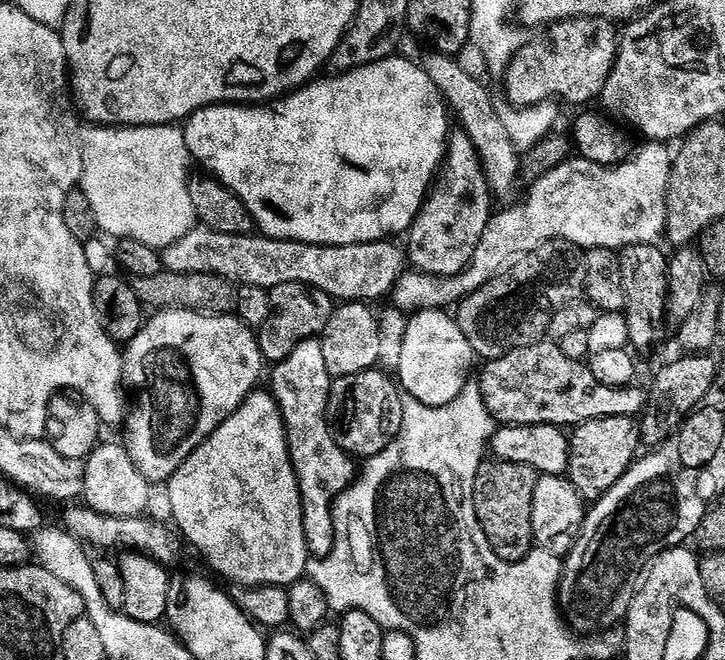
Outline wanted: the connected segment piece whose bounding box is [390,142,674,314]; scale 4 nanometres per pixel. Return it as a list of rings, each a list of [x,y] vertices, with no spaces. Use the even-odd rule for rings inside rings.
[[[644,142],[644,145],[641,148],[639,145],[623,164],[614,164],[611,168],[583,158],[565,160],[563,164],[559,164],[535,181],[529,187],[532,189],[529,190],[528,197],[521,204],[516,204],[505,212],[497,211],[493,215],[482,234],[482,242],[478,242],[478,250],[474,250],[474,258],[461,272],[453,276],[435,276],[415,270],[405,271],[390,293],[391,303],[407,314],[428,309],[451,309],[470,294],[474,294],[474,290],[486,286],[486,282],[492,281],[513,260],[551,240],[565,240],[585,250],[619,250],[631,244],[656,244],[659,236],[661,239],[666,232],[666,198],[674,159],[673,153],[668,153],[668,148],[669,145],[664,142]]]

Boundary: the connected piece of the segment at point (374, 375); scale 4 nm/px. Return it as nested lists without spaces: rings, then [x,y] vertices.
[[[369,370],[338,376],[332,381],[328,400],[328,424],[338,446],[342,446],[342,450],[353,458],[371,458],[386,450],[402,426],[406,400],[400,384],[387,375],[391,376],[384,370]]]

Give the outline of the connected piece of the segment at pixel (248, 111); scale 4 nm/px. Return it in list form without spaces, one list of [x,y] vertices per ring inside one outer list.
[[[393,54],[387,56],[384,60],[374,62],[370,66],[362,66],[354,72],[341,72],[339,74],[329,75],[329,80],[320,80],[321,78],[313,79],[311,82],[271,101],[265,102],[259,106],[249,106],[247,104],[214,104],[210,108],[200,108],[192,116],[188,117],[186,123],[183,125],[184,137],[186,138],[186,146],[188,147],[188,155],[193,161],[196,160],[200,164],[205,164],[207,171],[220,180],[224,185],[232,191],[238,198],[242,198],[242,202],[246,206],[246,210],[252,216],[252,223],[265,236],[273,236],[279,240],[293,240],[294,242],[306,242],[307,244],[329,244],[330,246],[346,246],[347,244],[369,244],[375,240],[383,240],[389,234],[388,231],[392,228],[392,220],[384,211],[387,210],[391,204],[396,204],[400,200],[400,183],[404,180],[404,172],[400,167],[403,166],[404,160],[400,156],[416,156],[416,196],[417,201],[423,202],[427,200],[429,191],[442,167],[444,153],[447,147],[447,139],[450,135],[450,127],[448,128],[448,116],[450,120],[450,109],[444,103],[444,98],[441,96],[438,86],[434,86],[434,82],[430,82],[430,78],[425,74],[423,67],[419,63],[416,64],[412,60],[407,60],[401,54]]]

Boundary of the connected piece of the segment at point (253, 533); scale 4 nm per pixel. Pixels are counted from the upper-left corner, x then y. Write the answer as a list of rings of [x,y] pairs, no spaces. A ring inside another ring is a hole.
[[[257,390],[250,393],[242,402],[242,406],[238,406],[238,410],[234,414],[230,414],[230,418],[226,418],[226,422],[219,424],[214,430],[214,434],[210,434],[210,438],[206,438],[206,442],[202,442],[202,446],[198,446],[198,450],[194,450],[194,454],[190,454],[190,458],[186,458],[186,462],[182,462],[182,466],[178,466],[172,479],[167,481],[167,486],[170,490],[175,526],[177,525],[184,531],[185,538],[204,555],[205,562],[222,579],[229,580],[232,584],[240,584],[236,586],[245,589],[265,588],[267,584],[291,586],[305,575],[310,555],[306,546],[306,534],[303,532],[302,498],[296,471],[288,453],[288,435],[284,429],[284,419],[276,397],[272,395],[271,391]]]

